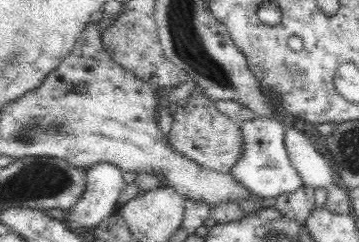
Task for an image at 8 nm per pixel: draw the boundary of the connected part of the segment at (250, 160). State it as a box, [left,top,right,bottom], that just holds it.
[230,117,303,198]

